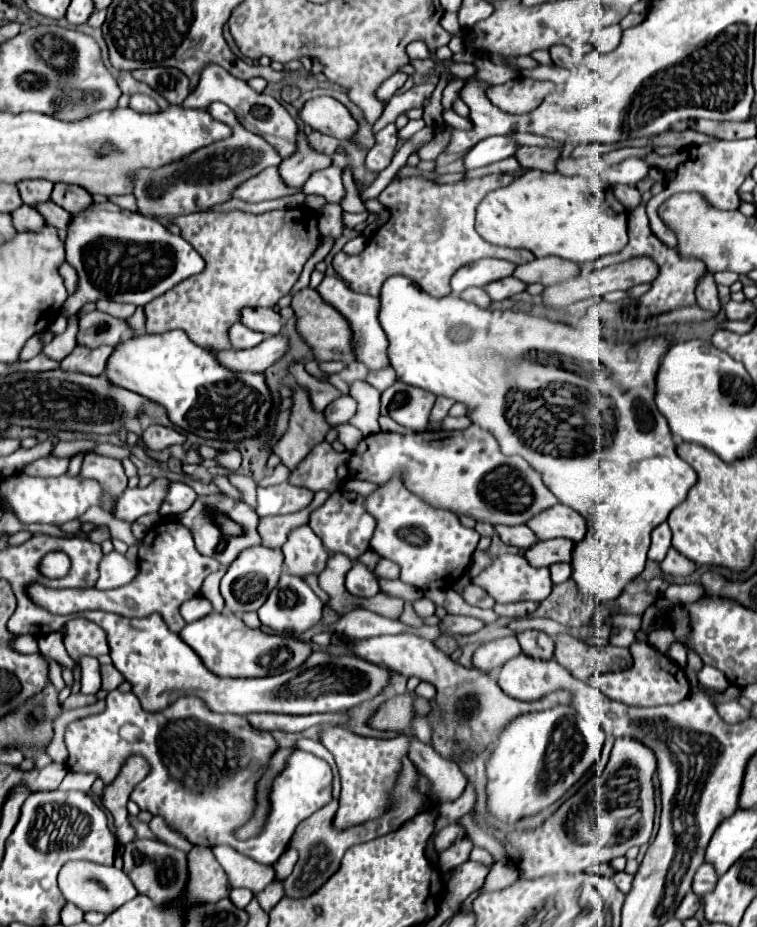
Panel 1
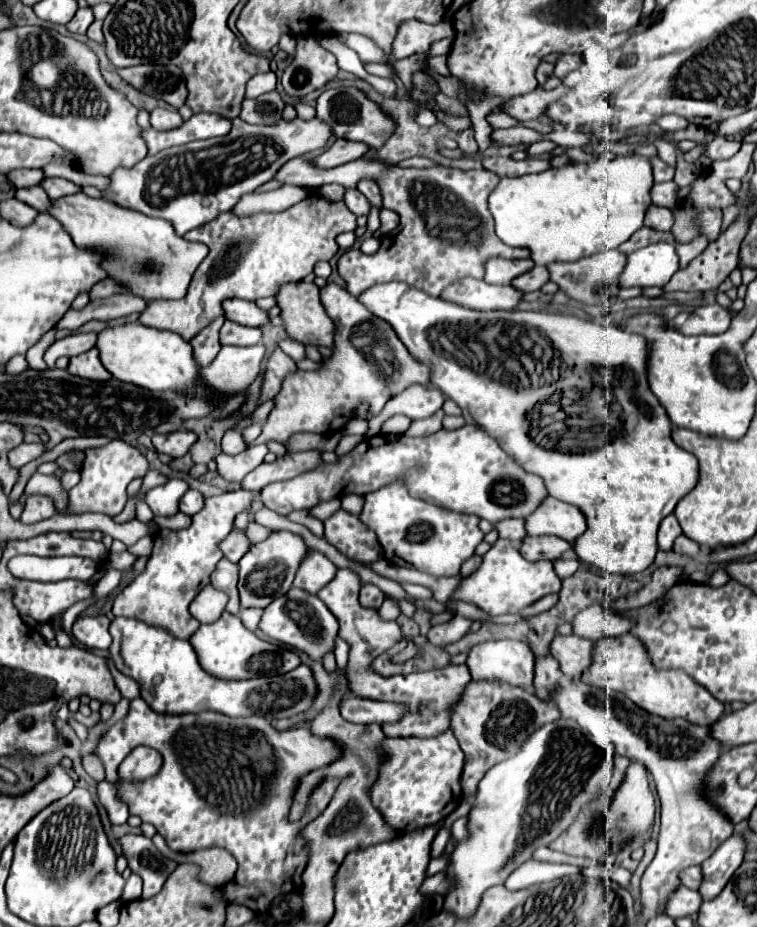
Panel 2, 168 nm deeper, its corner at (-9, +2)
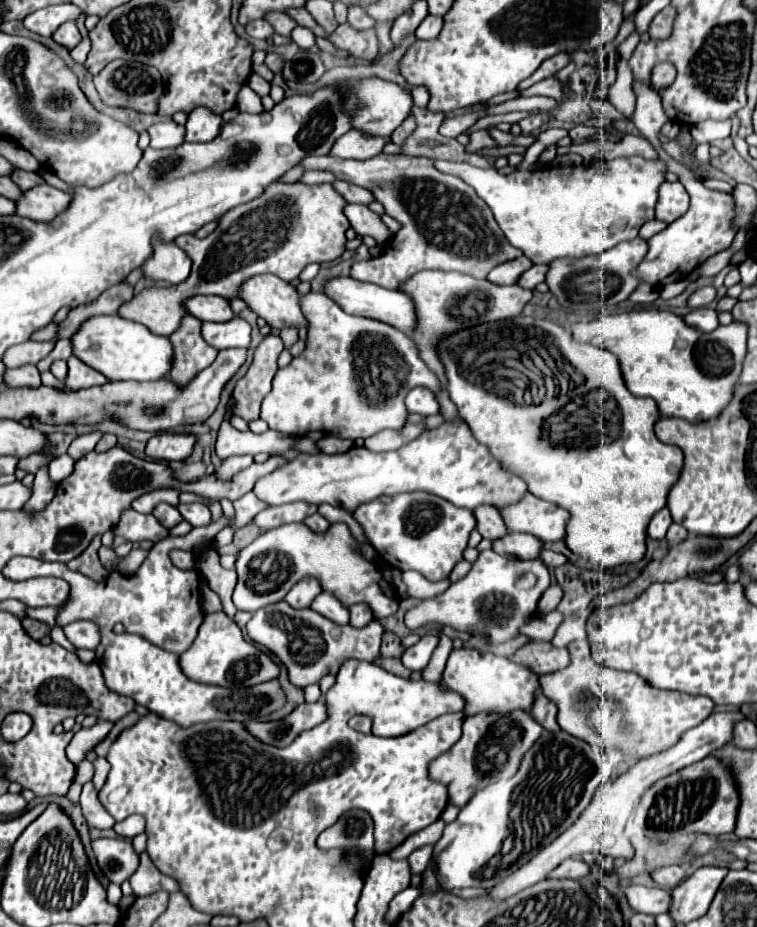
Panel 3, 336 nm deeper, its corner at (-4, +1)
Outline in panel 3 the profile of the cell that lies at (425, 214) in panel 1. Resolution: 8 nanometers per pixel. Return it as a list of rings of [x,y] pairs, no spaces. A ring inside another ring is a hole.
[[[380,153],[366,161],[346,161],[330,155],[308,155],[298,165],[304,171],[330,171],[336,179],[368,189],[376,201],[384,205],[386,215],[402,225],[402,229],[382,245],[378,257],[372,261],[356,261],[350,267],[350,275],[356,281],[398,289],[424,269],[458,271],[476,279],[486,279],[490,269],[522,255],[520,249],[512,247],[504,233],[500,233],[492,211],[476,197],[476,191],[460,177],[434,169],[430,159]]]

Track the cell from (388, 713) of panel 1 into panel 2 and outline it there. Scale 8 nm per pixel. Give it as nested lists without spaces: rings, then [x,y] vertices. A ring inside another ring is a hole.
[[[347,696],[341,700],[339,712],[345,720],[355,722],[355,724],[373,724],[373,722],[385,724],[385,722],[401,720],[401,716],[405,716],[405,706]]]

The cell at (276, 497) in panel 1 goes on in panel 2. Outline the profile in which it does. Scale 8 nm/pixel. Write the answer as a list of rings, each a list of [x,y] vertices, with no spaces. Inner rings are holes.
[[[465,424],[457,430],[439,430],[423,438],[393,434],[363,438],[349,454],[339,456],[335,464],[323,462],[291,480],[267,484],[261,490],[261,500],[269,510],[287,516],[293,510],[313,508],[319,502],[343,498],[345,494],[367,496],[397,480],[419,500],[455,512],[477,514],[491,524],[503,518],[525,518],[547,496],[539,476],[525,472],[485,430]]]

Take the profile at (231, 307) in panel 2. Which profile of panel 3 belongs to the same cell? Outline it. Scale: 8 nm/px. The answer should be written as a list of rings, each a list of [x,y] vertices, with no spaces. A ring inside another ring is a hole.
[[[198,295],[186,301],[186,309],[190,315],[196,315],[202,321],[230,321],[234,319],[234,311],[230,301],[216,295]]]

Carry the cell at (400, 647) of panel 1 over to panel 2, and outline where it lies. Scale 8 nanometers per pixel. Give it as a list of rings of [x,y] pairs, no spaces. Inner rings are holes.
[[[469,682],[465,688],[461,702],[453,708],[451,730],[455,732],[461,750],[465,754],[465,766],[461,772],[461,788],[463,796],[473,798],[479,780],[499,762],[513,758],[521,744],[547,722],[555,722],[561,714],[555,704],[547,704],[539,700],[535,694],[513,688],[507,684],[493,682]]]

